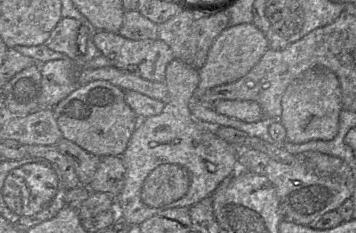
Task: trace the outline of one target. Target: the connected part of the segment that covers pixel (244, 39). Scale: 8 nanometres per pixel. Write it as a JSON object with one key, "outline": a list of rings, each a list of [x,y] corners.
{"outline":[[[254,23],[227,26],[213,41],[204,65],[198,70],[199,84],[193,94],[193,102],[199,102],[208,89],[236,81],[246,75],[268,48],[266,35]]]}

